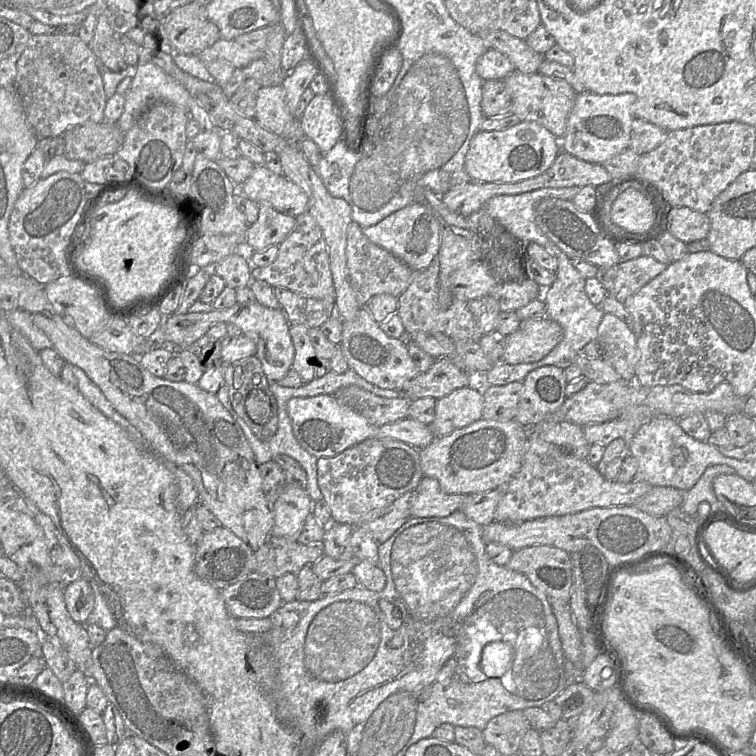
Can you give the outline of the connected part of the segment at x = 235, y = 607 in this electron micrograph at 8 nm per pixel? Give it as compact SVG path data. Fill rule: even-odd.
M253 572L220 590L225 607L236 618L269 618L283 601L275 579Z

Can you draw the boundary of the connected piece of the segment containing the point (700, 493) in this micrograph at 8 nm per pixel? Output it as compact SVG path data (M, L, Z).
M725 464L707 467L698 482L686 491L681 510L690 516L697 515L699 504L702 502L709 503L711 511L723 508L713 490L713 481L719 475L735 473L734 468Z

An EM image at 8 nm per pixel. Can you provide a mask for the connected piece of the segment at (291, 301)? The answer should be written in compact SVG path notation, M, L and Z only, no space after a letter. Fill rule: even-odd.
M276 287L273 290L290 325L320 328L324 322L336 315L334 295L314 299L303 297L282 287Z

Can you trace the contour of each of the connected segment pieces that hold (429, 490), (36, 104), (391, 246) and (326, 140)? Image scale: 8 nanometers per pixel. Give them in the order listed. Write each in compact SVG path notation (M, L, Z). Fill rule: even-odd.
M423 477L410 506L411 517L446 517L461 509L467 495L447 494L435 478Z
M76 33L31 35L17 62L14 87L21 99L28 125L38 139L63 135L69 127L86 122L100 123L105 120L107 98L102 67L91 48Z
M413 202L390 214L376 225L362 230L371 242L392 253L414 272L426 269L438 257L439 224L432 210L421 203Z
M325 93L314 95L299 121L305 137L311 139L322 153L330 151L340 139L340 124L332 103Z

